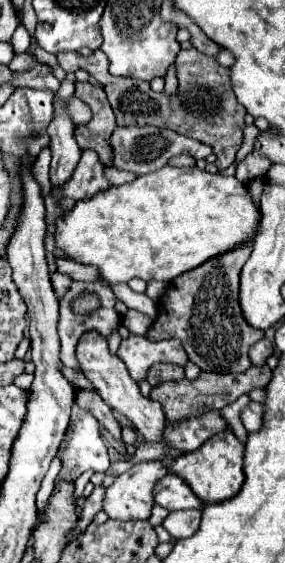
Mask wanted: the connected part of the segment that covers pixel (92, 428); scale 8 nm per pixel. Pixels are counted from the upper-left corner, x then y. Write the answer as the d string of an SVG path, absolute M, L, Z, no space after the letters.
M76 404L72 406L60 464L62 470L54 480L54 488L60 480L76 482L86 470L104 472L110 466L106 444L100 438L96 418L88 414L88 410L80 410Z

